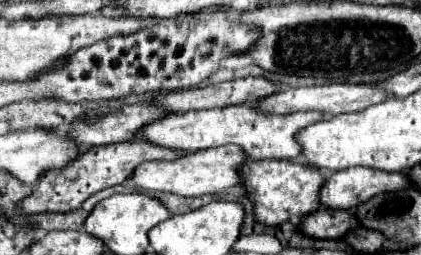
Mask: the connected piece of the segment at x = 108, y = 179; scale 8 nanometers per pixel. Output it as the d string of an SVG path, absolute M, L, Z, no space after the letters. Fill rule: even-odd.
M125 141L125 143L91 147L85 153L81 153L75 161L69 161L65 167L45 171L39 177L37 185L33 187L33 193L17 203L17 213L19 215L37 215L37 213L45 213L45 209L75 211L93 193L107 189L107 187L113 187L113 185L119 185L125 179L129 179L129 175L137 169L137 165L145 163L145 161L153 161L153 159L177 159L181 155L183 153L179 153L179 151L157 147L157 145L151 145L147 141L135 141L135 143Z

